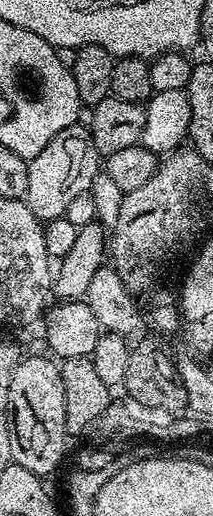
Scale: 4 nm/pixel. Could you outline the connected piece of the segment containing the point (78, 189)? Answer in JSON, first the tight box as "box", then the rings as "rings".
{"box":[23,123,99,221],"rings":[[[81,123],[67,127],[67,131],[59,131],[59,135],[55,135],[39,155],[32,157],[28,165],[27,191],[23,200],[33,213],[40,214],[41,209],[49,209],[43,213],[45,221],[64,217],[68,205],[78,195],[90,192],[97,173],[99,177],[99,154],[88,128]]]}

